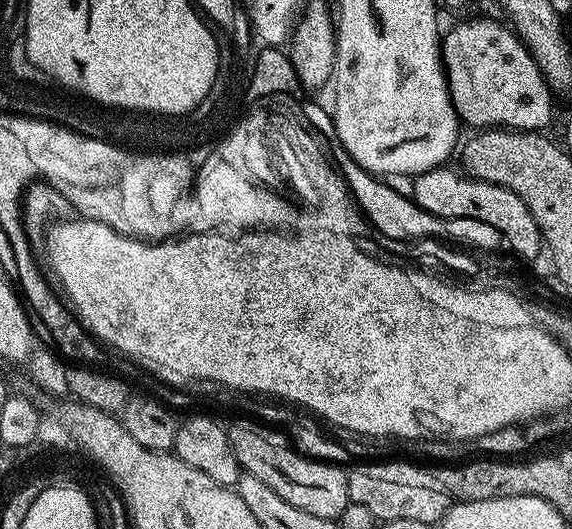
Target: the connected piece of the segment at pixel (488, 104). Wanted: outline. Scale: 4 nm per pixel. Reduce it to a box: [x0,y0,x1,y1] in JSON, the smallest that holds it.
[441,20,554,132]

